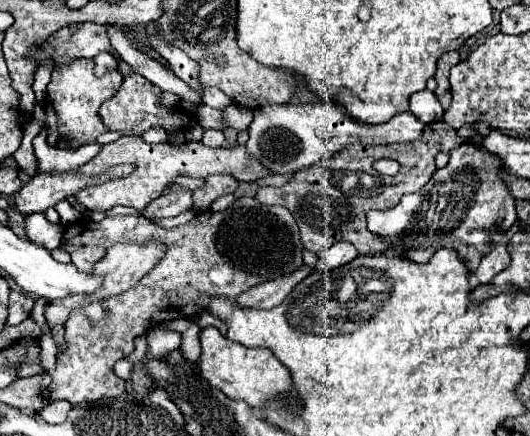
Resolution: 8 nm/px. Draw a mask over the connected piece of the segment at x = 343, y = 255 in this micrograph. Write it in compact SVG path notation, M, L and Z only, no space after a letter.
M335 242L335 246L323 250L319 254L319 262L317 262L317 270L321 272L331 272L337 266L343 266L347 262L351 262L353 258L357 258L357 250L349 244L349 242Z

